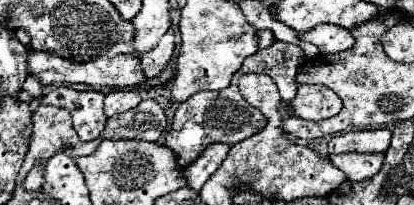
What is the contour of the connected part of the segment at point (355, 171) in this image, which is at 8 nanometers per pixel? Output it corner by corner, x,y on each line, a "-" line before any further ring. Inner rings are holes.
348,152
348,154
330,154
330,160
336,168
340,168
348,176
348,180
356,182
356,180
368,180
374,174
378,174
384,162
384,154

